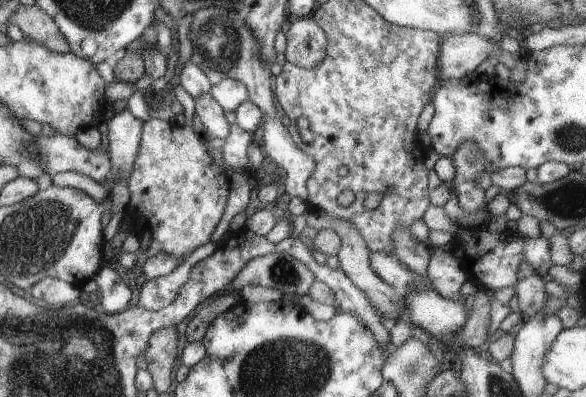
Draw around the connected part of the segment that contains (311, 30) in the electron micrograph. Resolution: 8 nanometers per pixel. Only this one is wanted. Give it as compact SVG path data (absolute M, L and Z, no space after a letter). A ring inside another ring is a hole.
M312 17L289 19L284 33L285 60L297 67L316 68L325 55L327 38Z

